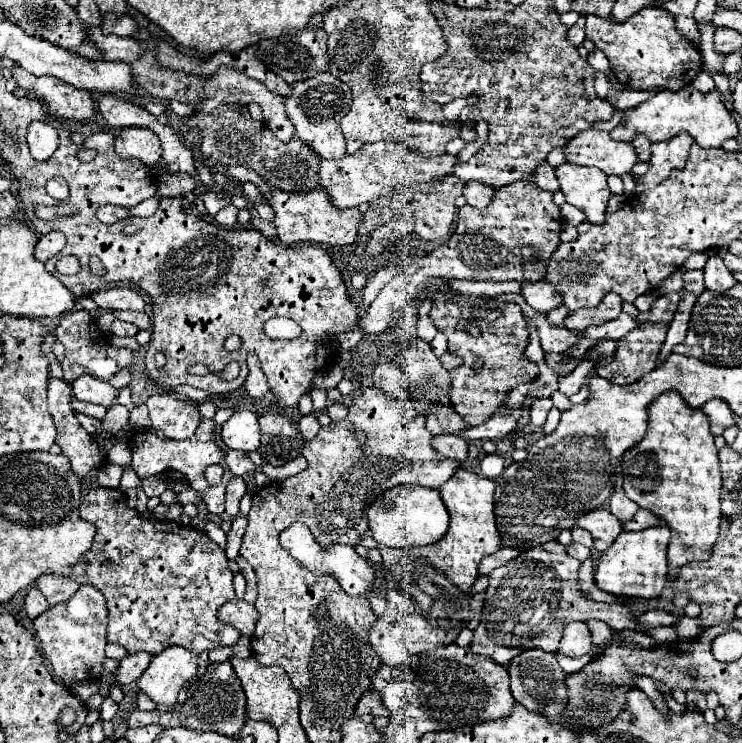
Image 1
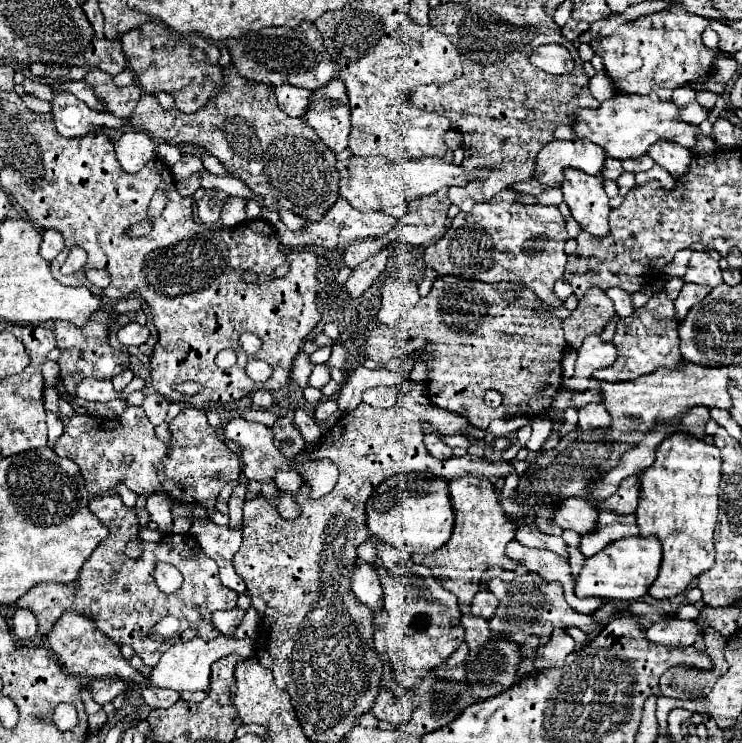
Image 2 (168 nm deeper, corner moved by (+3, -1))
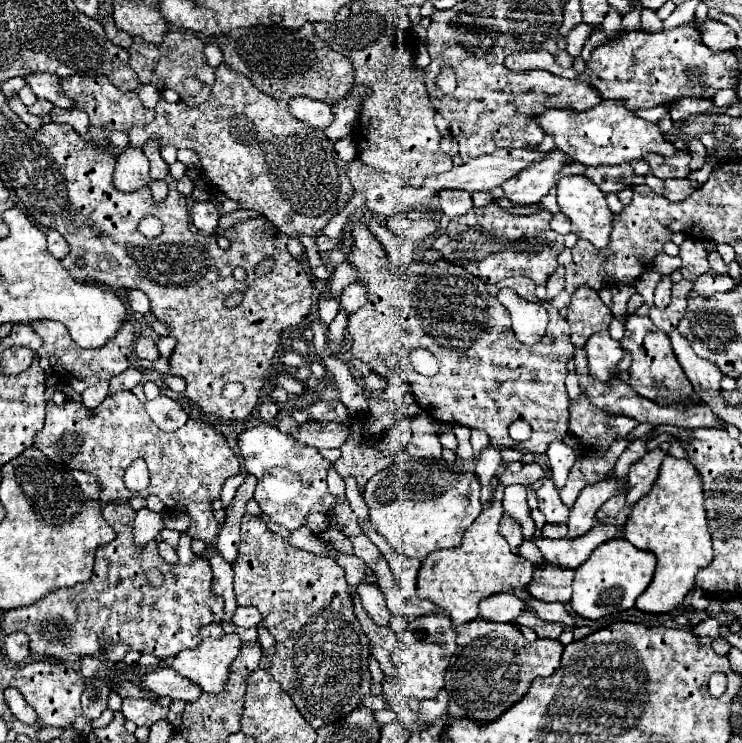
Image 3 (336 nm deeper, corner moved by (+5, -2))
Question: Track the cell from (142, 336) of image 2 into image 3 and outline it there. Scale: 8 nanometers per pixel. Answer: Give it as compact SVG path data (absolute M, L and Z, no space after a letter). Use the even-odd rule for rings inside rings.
M138 336L136 342L134 342L134 352L138 358L146 358L150 362L154 362L160 354L156 350L156 344L152 338L144 338L144 336Z

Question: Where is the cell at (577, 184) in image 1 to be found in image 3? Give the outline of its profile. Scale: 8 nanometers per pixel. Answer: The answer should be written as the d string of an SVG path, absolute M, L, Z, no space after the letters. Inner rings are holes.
M562 176L556 186L556 192L558 192L560 210L572 222L572 232L578 238L590 240L596 248L606 248L612 226L612 212L604 200L604 192L588 176Z

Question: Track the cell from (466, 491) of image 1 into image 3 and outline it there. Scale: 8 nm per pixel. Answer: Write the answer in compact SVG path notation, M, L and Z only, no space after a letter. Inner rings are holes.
M492 500L488 504L484 504L482 514L474 520L472 526L466 528L464 536L462 536L462 544L460 548L452 548L452 550L436 550L432 554L426 556L426 560L420 566L418 572L418 598L428 598L432 600L438 608L444 608L450 616L454 626L464 624L468 620L476 620L478 618L478 602L484 596L496 594L496 592L508 592L516 586L526 586L528 580L532 578L532 564L528 560L524 560L522 556L516 556L506 538L500 534L500 520L502 520L504 512L501 501Z

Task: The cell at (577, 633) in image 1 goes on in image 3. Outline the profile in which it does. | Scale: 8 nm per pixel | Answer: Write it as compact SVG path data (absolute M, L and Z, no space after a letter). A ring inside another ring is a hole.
M484 618L456 626L458 648L446 672L446 688L450 694L448 712L454 718L468 716L474 720L494 720L520 700L536 676L550 676L560 666L564 646L558 640L540 638L526 642L518 626L498 624Z

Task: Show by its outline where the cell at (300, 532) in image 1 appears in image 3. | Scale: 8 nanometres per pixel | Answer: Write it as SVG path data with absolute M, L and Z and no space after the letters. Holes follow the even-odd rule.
M358 584L356 592L358 592L360 602L362 602L364 610L368 612L368 616L378 626L386 626L390 622L390 610L386 606L386 598L384 598L382 590L376 588L376 584Z

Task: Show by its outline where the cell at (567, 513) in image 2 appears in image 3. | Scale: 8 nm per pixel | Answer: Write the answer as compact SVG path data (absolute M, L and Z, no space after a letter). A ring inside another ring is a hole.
M550 478L544 480L544 484L536 492L536 496L538 496L538 508L546 516L546 522L550 522L550 524L562 524L562 522L568 520L570 508L560 500L558 488L554 486L554 482Z

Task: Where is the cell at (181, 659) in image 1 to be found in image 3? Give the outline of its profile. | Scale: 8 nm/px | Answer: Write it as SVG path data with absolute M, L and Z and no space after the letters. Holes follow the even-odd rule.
M236 634L218 640L206 638L198 648L182 650L174 656L172 668L194 682L206 694L218 694L228 678L228 666L238 656L242 642Z

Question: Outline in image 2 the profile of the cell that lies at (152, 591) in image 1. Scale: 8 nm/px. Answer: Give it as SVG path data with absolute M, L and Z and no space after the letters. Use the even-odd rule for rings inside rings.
M120 495L92 499L90 511L110 529L110 535L84 563L78 583L40 583L16 603L20 609L28 609L36 615L38 637L46 637L64 611L74 611L90 617L116 645L130 645L148 667L156 667L158 659L174 643L182 643L192 637L202 637L206 641L218 637L210 617L218 609L236 607L238 595L222 587L218 565L214 559L206 557L190 533L168 533L158 543L146 543L146 547L142 547L142 557L134 561L124 555L124 549L130 539L138 537L136 511L126 507ZM158 561L166 561L182 573L184 583L178 591L168 595L158 589L154 581L154 563Z

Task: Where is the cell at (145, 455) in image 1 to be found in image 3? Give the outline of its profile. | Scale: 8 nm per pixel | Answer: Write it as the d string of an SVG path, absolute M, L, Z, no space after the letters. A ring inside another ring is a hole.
M132 392L108 396L92 412L94 416L88 416L88 410L80 402L66 402L62 406L48 402L46 424L38 432L34 446L54 462L94 474L98 478L100 500L104 504L130 500L134 496L134 492L124 486L122 478L130 462L134 458L142 458L154 476L154 492L136 492L136 496L156 494L166 508L186 512L192 518L188 528L190 536L212 544L220 524L214 520L210 502L220 496L224 480L240 472L240 460L228 446L224 434L204 420L188 420L176 432L162 432L152 424L144 404Z

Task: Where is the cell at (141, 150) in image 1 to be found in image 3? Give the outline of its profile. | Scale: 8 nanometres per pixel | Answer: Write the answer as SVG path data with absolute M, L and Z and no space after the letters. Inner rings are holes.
M124 148L124 152L116 158L114 168L114 184L122 192L142 188L150 182L148 176L148 158L144 156L142 148Z

